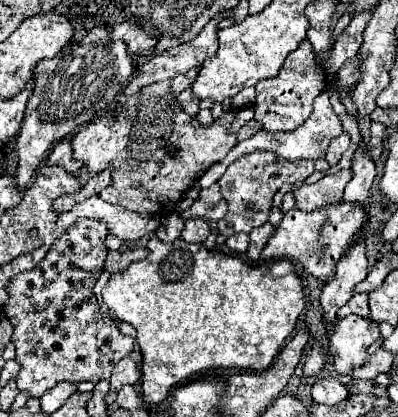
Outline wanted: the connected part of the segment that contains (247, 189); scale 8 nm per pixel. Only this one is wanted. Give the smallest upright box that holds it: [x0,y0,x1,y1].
[218,151,314,237]

